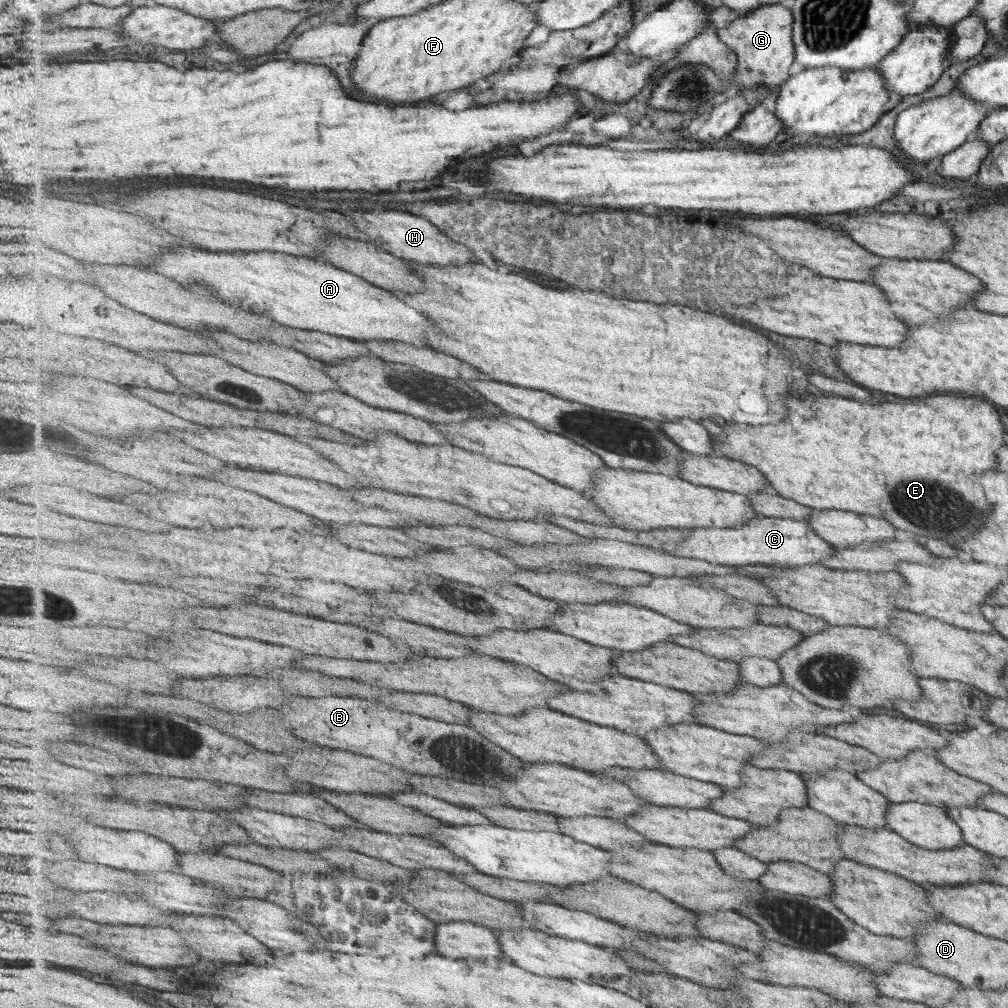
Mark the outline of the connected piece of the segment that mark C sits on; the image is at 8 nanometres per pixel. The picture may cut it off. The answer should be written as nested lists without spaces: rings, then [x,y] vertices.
[[[759,517],[743,527],[727,529],[695,528],[691,536],[679,546],[680,557],[704,560],[723,566],[743,565],[786,566],[819,564],[835,556],[837,547],[815,532],[809,522],[799,519]]]

